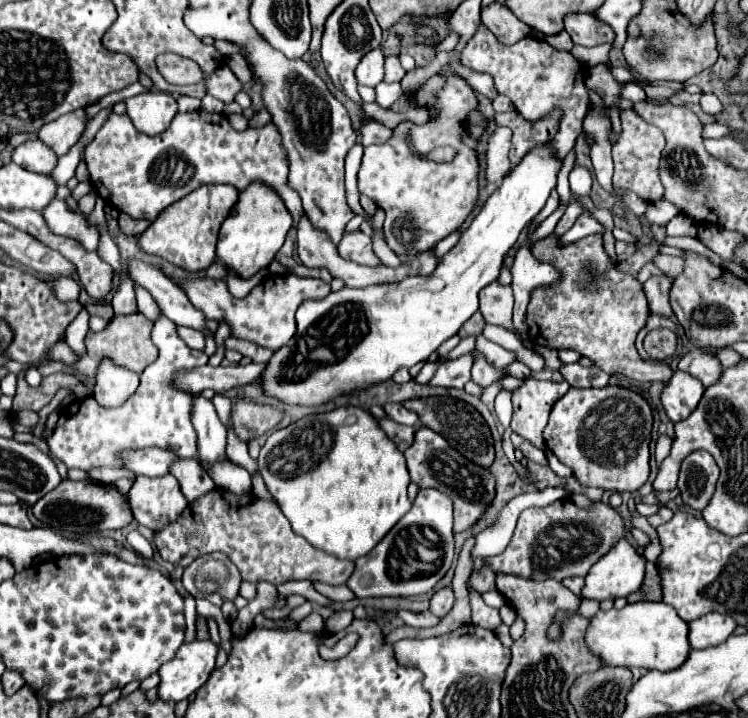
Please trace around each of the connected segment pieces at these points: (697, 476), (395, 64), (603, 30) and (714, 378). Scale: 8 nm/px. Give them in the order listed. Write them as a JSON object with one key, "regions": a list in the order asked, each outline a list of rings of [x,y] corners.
{"regions":[[[[705,450],[691,452],[681,464],[679,484],[677,484],[683,502],[695,510],[703,510],[715,490],[717,478],[719,478],[719,468],[713,456],[709,456],[709,452]]],[[[388,56],[385,58],[385,78],[383,82],[401,82],[406,71],[402,68],[397,56]]],[[[569,14],[565,16],[565,30],[569,32],[573,44],[595,46],[601,42],[613,42],[615,34],[607,24],[593,20],[593,14]]],[[[695,348],[681,358],[679,370],[689,372],[691,376],[699,378],[705,388],[717,384],[721,378],[721,362],[715,356],[703,352],[701,348]]]]}

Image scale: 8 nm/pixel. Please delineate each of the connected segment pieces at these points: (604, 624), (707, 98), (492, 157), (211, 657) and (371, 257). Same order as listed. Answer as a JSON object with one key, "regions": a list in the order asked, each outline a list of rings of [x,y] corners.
{"regions":[[[[635,602],[623,610],[599,610],[589,622],[587,644],[607,666],[637,666],[645,670],[675,670],[691,652],[687,622],[665,602]]],[[[703,94],[699,104],[701,104],[703,112],[707,112],[711,116],[719,116],[723,112],[723,106],[721,106],[721,102],[719,102],[719,98],[715,94]]],[[[499,126],[489,138],[489,150],[487,150],[487,180],[489,182],[501,182],[505,174],[511,170],[509,144],[511,144],[509,128]]],[[[213,640],[183,642],[177,654],[159,668],[159,698],[179,702],[199,690],[215,668],[217,650],[219,646]]],[[[361,230],[345,234],[341,244],[337,246],[337,250],[345,260],[353,260],[357,264],[365,264],[365,266],[381,264],[381,260],[373,252],[373,240],[369,236],[365,236]]]]}

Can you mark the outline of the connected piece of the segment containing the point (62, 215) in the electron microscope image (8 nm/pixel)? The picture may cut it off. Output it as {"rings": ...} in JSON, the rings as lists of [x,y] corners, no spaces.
{"rings":[[[53,200],[43,212],[49,228],[61,236],[81,242],[85,250],[95,250],[99,244],[99,228],[89,222],[83,212],[75,212],[63,200]]]}

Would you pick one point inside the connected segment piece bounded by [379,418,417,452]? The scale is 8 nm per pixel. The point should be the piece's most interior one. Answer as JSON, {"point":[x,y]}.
{"point":[402,435]}

